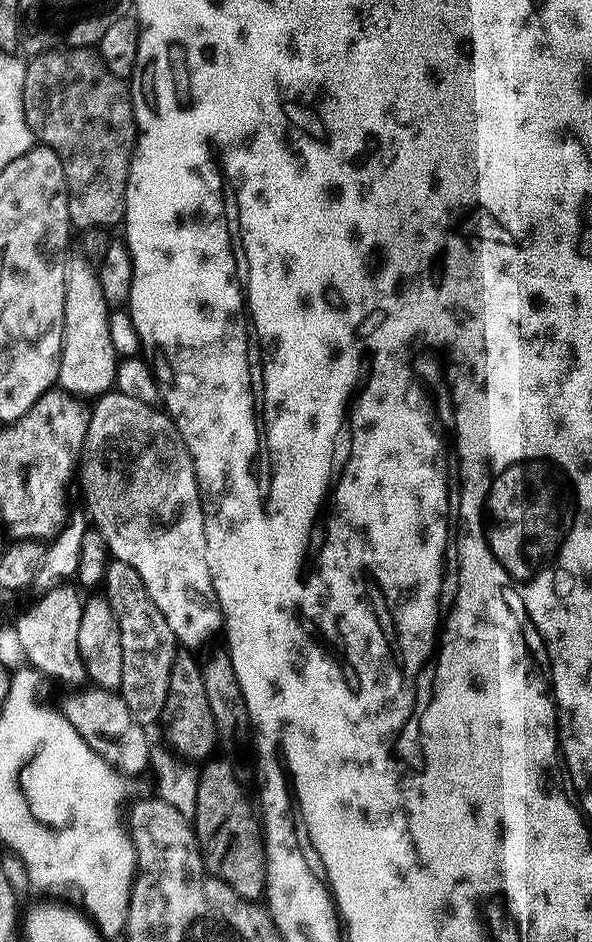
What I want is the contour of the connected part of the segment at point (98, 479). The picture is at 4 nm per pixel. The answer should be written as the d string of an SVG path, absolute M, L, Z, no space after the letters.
M115 390L105 392L93 404L96 405L91 405L90 408L88 429L84 435L84 445L80 447L78 453L78 480L80 476L80 488L84 491L85 506L83 505L83 507L90 517L91 523L94 525L95 531L102 534L109 553L115 559L126 562L126 566L134 566L134 570L138 570L138 578L142 578L142 582L146 586L154 606L158 606L158 610L162 610L162 614L166 618L166 622L170 626L172 633L176 636L177 641L185 649L196 650L196 647L199 646L206 636L221 631L222 617L220 614L220 603L216 600L216 591L210 578L210 566L206 566L206 526L204 525L200 487L196 481L196 471L194 470L192 455L188 453L184 439L176 429L176 423L170 419L167 412L159 407L147 404L146 402L138 402L138 398L126 398L126 394Z

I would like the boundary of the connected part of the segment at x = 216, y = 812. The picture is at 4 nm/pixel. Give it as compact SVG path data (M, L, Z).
M212 758L199 771L197 782L197 809L191 817L191 823L196 830L196 840L200 844L200 853L204 864L212 876L216 876L234 890L243 900L259 901L264 894L264 838L262 824L258 819L257 809L248 801L242 785L236 781L232 768L224 760Z

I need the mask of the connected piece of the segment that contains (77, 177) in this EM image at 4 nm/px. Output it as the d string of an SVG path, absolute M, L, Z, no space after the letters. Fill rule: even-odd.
M65 48L27 61L22 101L35 139L54 150L62 162L73 229L117 227L124 219L128 171L138 135L129 85L110 74L95 51Z

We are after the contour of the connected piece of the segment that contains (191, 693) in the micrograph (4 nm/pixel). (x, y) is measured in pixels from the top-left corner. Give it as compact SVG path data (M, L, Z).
M177 651L174 666L170 666L170 690L162 717L162 732L172 732L172 740L180 744L176 756L188 752L188 762L204 762L215 753L212 751L217 751L218 741L214 716L210 712L209 699L206 698L202 664L192 656L195 655L191 651Z

